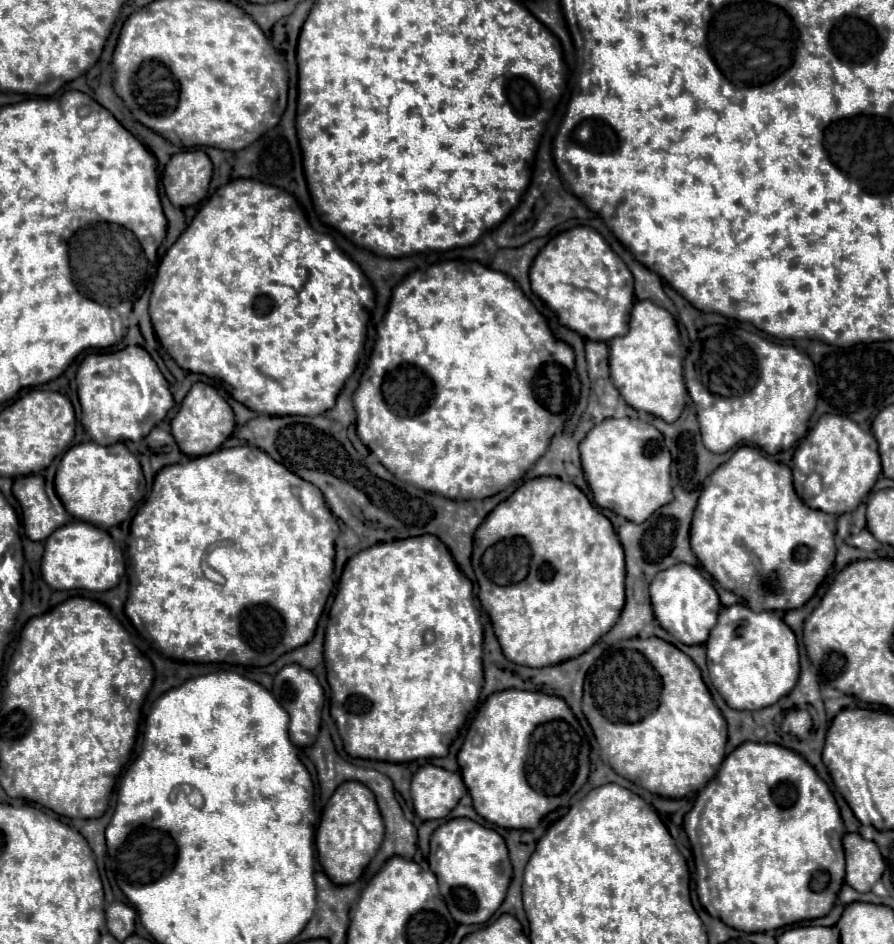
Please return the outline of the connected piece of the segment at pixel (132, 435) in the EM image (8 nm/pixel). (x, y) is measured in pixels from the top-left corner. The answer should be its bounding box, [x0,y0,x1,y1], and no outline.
[76,346,174,446]

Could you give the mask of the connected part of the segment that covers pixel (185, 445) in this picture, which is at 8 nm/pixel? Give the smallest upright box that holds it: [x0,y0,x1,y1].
[170,382,234,456]

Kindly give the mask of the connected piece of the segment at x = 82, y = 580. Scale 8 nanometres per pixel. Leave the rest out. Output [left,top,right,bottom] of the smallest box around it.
[42,522,126,592]

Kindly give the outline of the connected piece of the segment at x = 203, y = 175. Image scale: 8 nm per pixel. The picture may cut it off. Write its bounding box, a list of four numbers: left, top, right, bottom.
[162,150,212,206]

